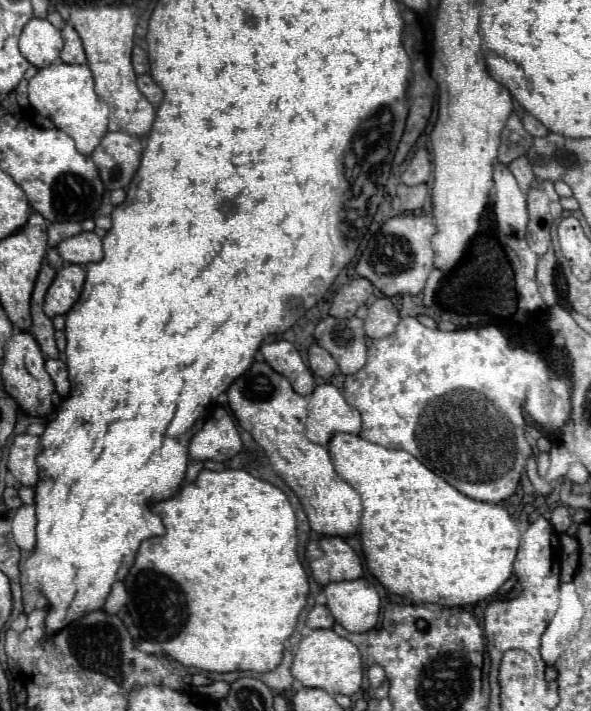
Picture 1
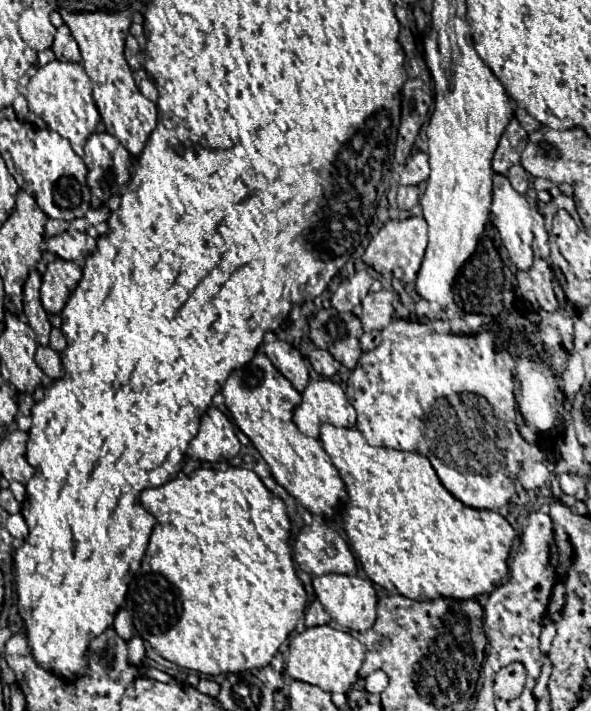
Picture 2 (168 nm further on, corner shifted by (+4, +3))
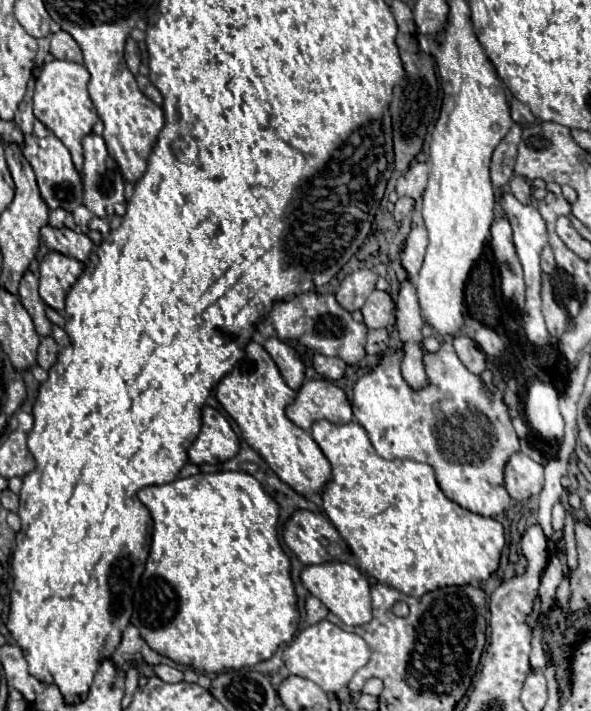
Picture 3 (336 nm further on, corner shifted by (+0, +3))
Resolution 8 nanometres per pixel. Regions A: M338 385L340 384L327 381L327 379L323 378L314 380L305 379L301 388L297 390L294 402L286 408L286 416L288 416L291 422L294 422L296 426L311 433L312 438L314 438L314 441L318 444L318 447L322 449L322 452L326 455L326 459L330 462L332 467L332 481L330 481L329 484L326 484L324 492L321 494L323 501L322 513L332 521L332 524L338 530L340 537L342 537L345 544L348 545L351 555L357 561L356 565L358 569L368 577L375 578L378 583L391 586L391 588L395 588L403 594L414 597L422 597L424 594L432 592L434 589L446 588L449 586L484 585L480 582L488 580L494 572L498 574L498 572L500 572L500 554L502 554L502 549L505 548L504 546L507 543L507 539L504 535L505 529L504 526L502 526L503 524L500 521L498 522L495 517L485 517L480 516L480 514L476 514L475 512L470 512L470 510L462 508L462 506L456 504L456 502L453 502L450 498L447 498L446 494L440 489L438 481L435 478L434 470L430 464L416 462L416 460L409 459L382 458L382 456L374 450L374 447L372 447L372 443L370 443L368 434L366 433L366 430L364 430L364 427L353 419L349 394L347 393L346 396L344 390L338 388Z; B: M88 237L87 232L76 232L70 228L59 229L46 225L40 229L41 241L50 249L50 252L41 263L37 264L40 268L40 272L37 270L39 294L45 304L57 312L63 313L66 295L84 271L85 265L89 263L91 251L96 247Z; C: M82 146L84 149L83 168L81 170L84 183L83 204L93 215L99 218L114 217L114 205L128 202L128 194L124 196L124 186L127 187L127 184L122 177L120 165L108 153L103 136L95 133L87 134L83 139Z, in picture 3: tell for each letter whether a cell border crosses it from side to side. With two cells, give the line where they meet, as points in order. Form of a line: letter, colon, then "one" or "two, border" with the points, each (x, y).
A: two, border (353, 420), (347, 423), (334, 423), (327, 419), (319, 419), (311, 427), (311, 432)
B: two, border (50, 251), (59, 251), (79, 259), (85, 264)
C: one

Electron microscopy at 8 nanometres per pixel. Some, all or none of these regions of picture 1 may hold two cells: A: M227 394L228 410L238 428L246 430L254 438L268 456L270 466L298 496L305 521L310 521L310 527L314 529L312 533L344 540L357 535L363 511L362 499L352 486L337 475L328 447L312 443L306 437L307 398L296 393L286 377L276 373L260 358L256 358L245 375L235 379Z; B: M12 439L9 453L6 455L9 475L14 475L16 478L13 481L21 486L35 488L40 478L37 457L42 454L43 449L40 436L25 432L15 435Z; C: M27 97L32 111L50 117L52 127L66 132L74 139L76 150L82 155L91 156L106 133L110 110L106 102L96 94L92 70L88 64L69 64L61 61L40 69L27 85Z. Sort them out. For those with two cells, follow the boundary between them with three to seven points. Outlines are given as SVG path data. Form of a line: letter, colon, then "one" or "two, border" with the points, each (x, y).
A: one
B: one
C: one

